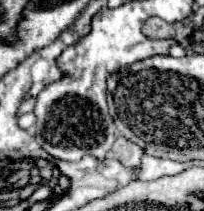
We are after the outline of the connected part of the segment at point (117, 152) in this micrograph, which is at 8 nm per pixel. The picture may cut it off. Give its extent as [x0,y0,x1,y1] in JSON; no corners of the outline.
[112,137,144,167]

